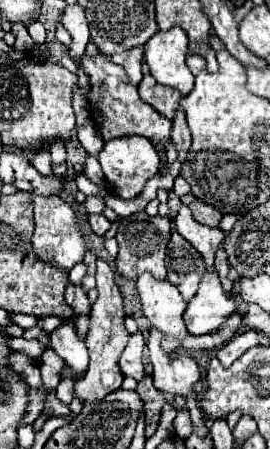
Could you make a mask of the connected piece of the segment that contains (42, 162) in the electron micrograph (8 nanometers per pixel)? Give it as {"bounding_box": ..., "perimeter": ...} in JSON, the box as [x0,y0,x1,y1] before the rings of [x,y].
{"bounding_box":[32,148,52,174],"perimeter":[[[40,148],[36,150],[34,158],[32,158],[32,166],[40,172],[40,174],[50,174],[52,172],[52,158],[50,158],[50,150],[48,148]]]}

